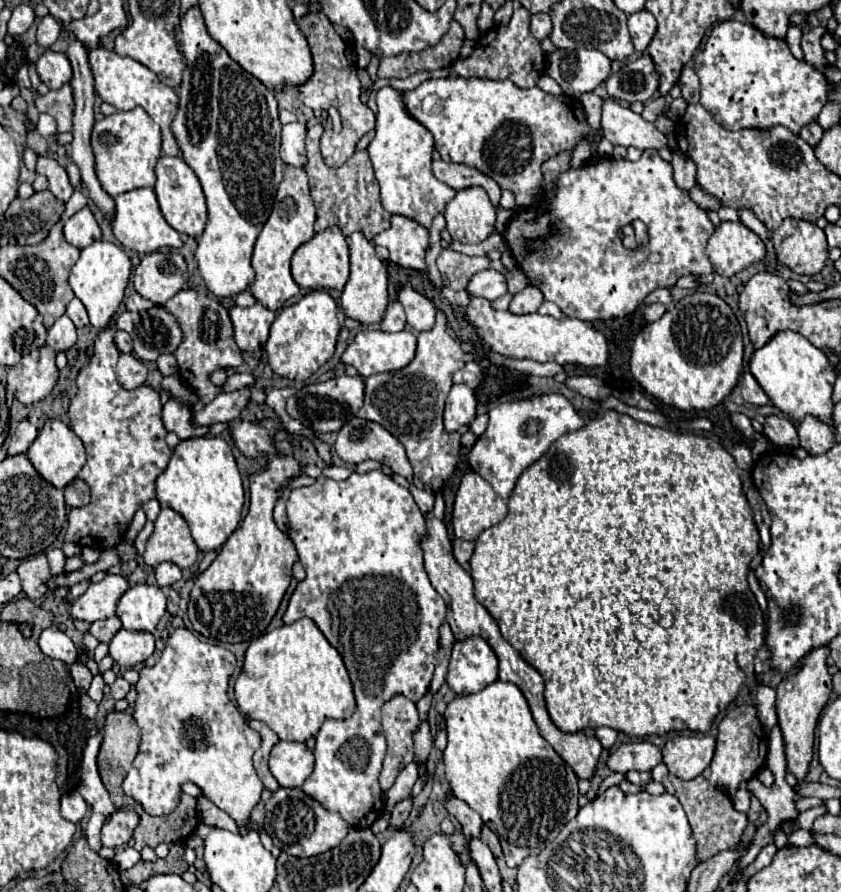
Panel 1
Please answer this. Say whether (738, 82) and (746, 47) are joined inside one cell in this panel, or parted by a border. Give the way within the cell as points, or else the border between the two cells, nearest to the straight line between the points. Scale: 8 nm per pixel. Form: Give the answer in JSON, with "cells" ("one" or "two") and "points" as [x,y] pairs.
{"cells":"one","points":[[743,65]]}

